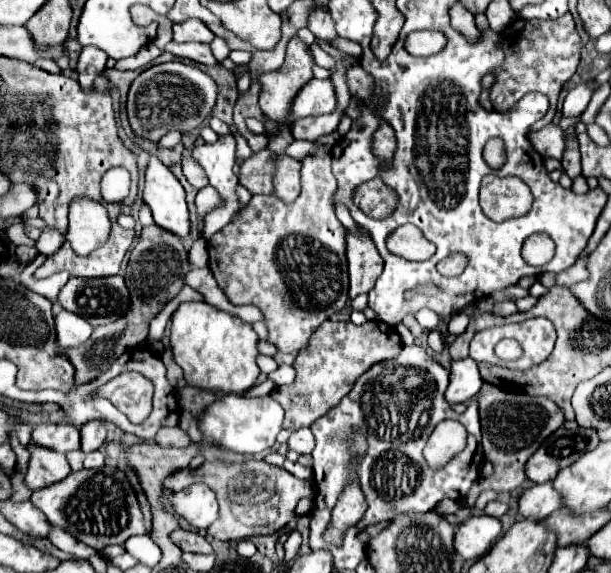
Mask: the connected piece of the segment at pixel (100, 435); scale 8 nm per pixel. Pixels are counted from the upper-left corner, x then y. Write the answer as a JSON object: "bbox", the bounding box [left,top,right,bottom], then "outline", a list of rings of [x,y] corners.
{"bbox":[81,421,107,453],"outline":[[[87,421],[81,427],[81,451],[91,453],[107,441],[107,427],[103,421]]]}

